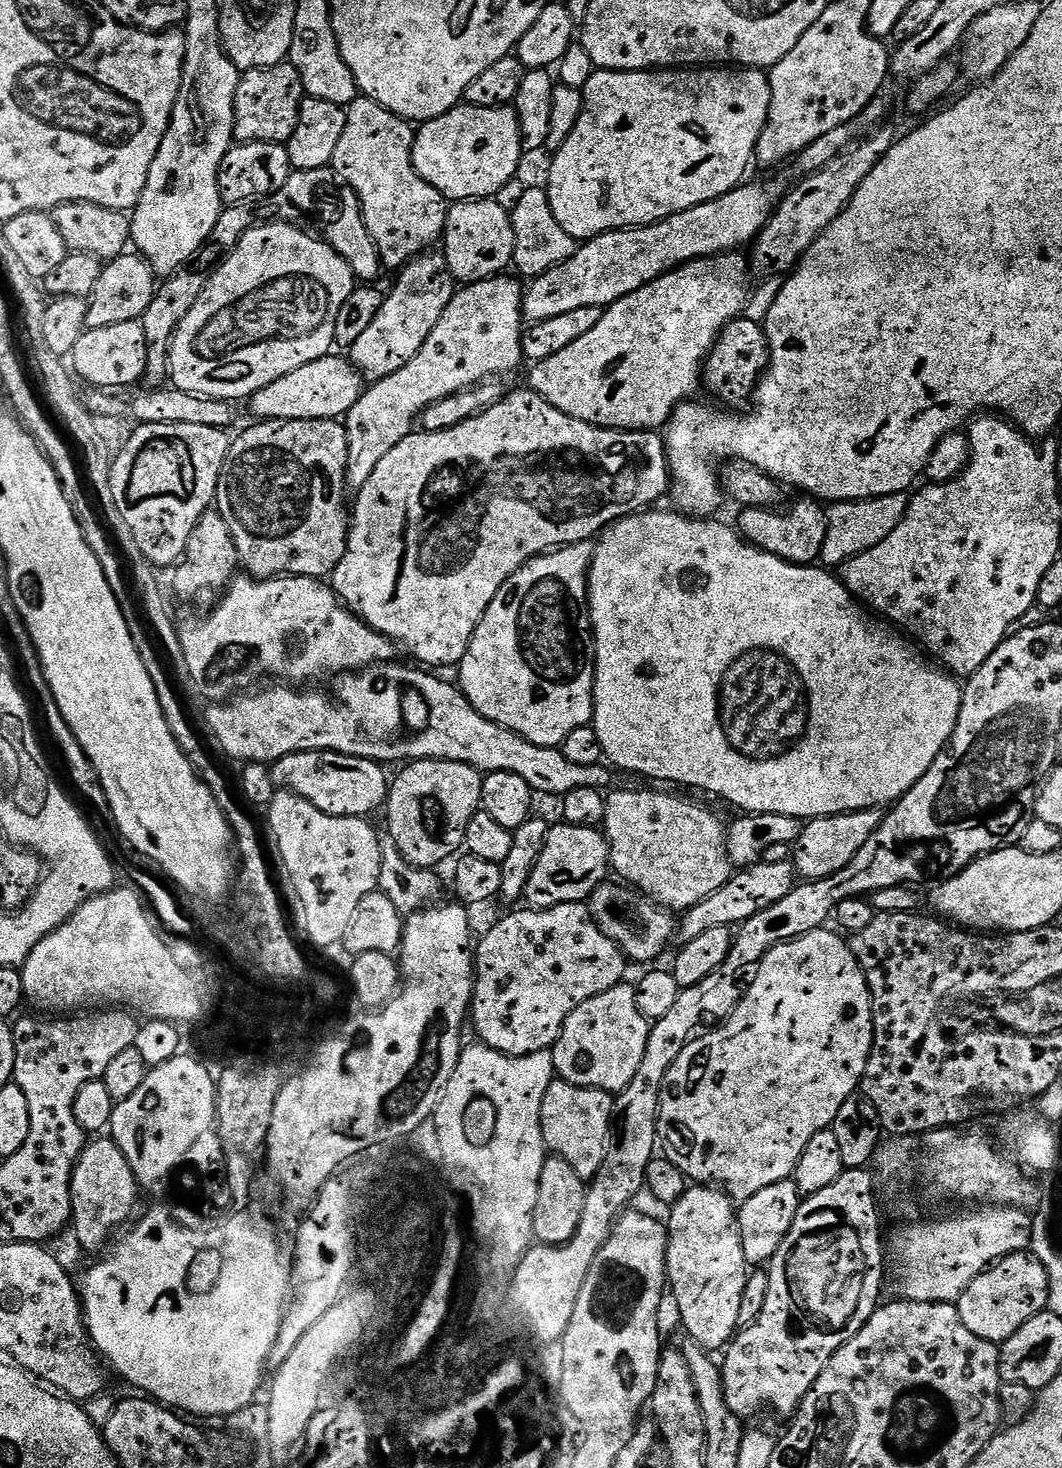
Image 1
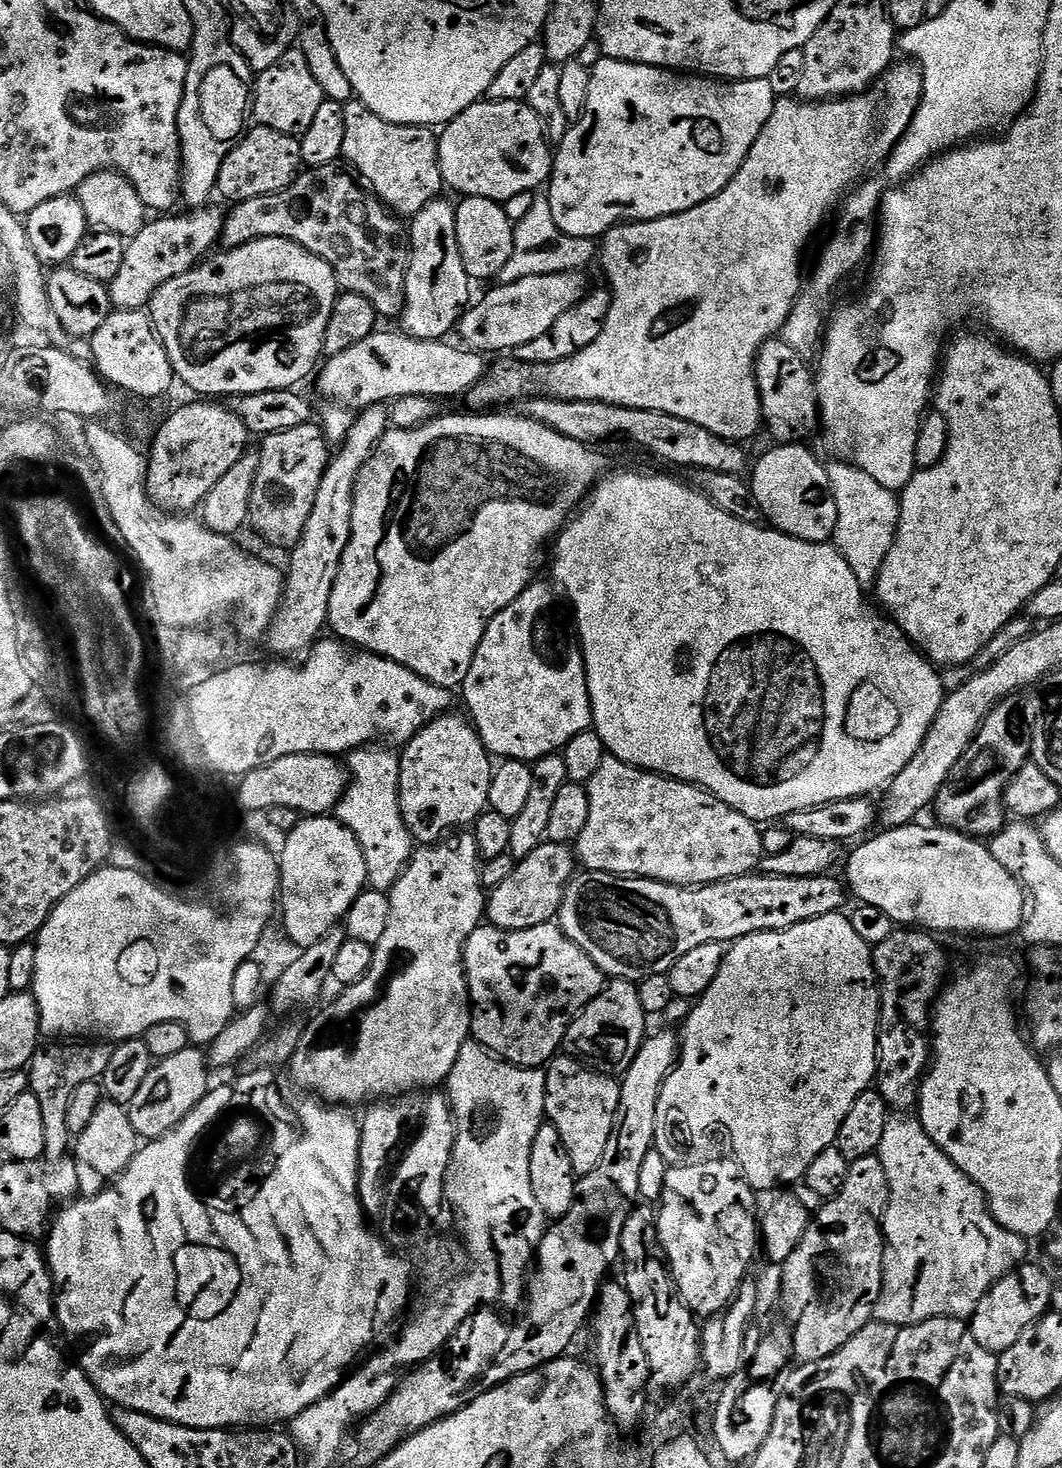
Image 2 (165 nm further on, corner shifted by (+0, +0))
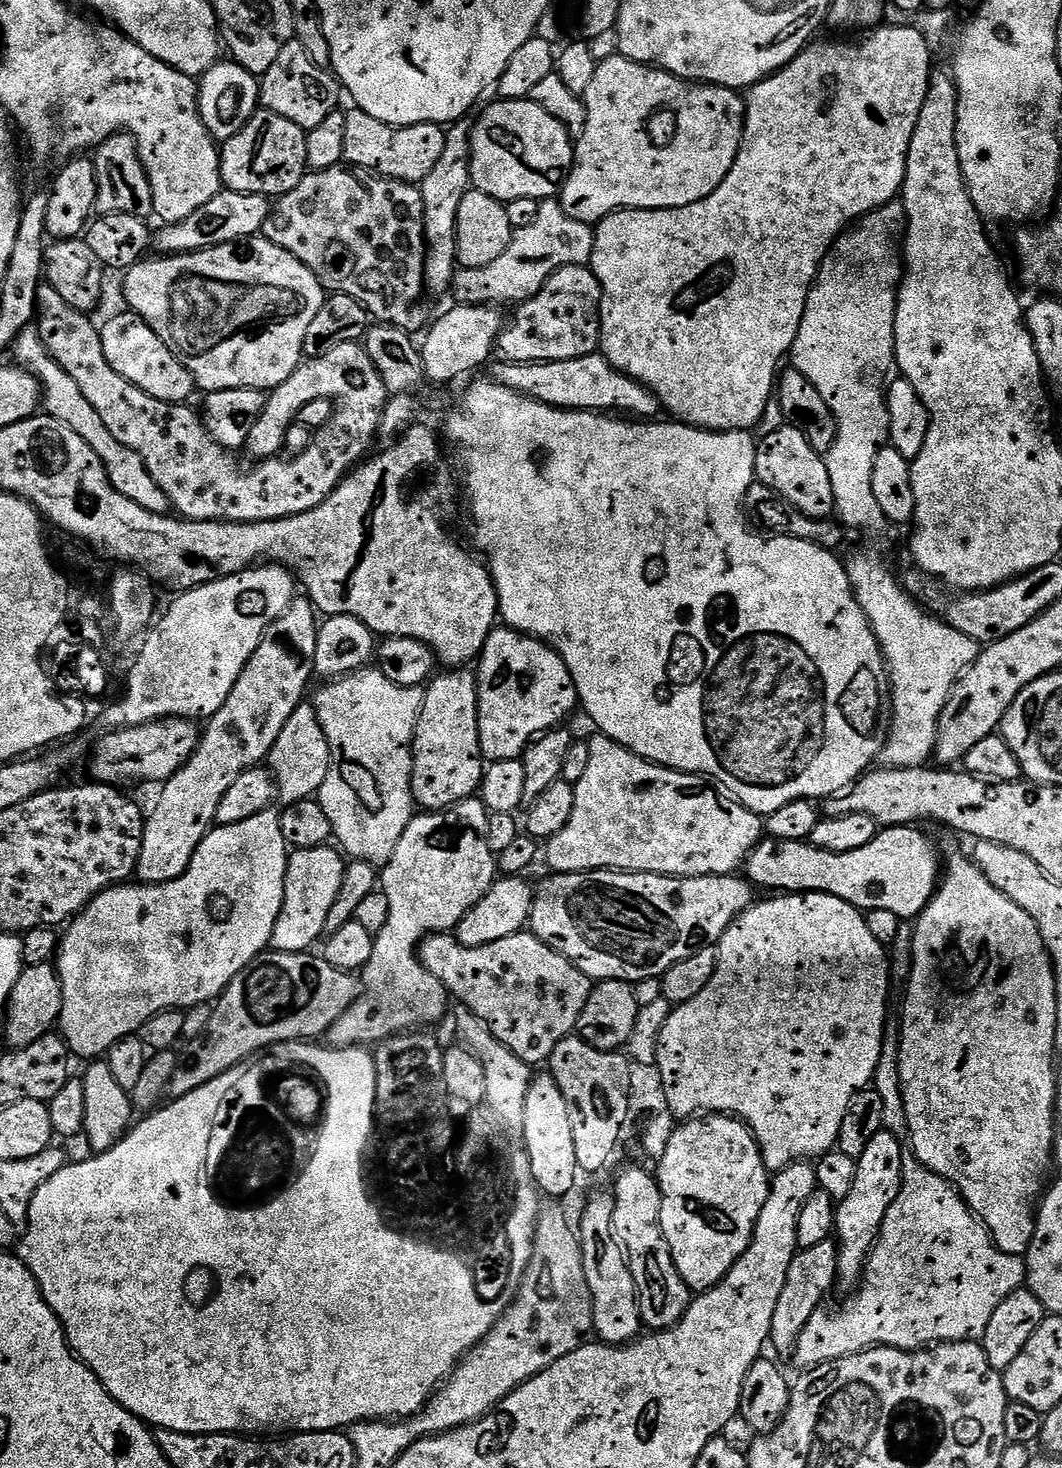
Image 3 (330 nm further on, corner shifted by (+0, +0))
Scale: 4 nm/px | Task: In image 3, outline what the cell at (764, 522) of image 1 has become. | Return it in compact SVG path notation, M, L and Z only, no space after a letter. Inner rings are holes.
M783 426L776 428L769 436L760 436L756 445L756 478L759 483L770 486L770 490L777 492L782 499L790 502L802 514L806 514L812 520L827 520L836 511L834 502L834 486L830 486L830 470L826 470L824 456L814 450L804 433L795 426Z

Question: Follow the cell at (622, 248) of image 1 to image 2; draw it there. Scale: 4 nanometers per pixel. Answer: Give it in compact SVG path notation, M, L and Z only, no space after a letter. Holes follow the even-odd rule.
M583 271L559 272L522 278L509 284L497 283L492 286L496 288L490 289L480 301L477 299L460 317L458 333L465 340L463 343L481 354L508 354L518 346L526 346L526 342L534 342L534 338L542 338L542 334L546 334L550 326L554 326L554 322L589 291L590 283L584 275Z

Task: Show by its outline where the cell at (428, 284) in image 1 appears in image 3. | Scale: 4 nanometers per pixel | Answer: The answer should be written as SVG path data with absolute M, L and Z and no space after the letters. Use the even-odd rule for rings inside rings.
M456 122L447 129L444 138L442 158L438 158L434 170L426 174L418 187L424 203L424 286L429 293L444 292L453 287L458 261L456 259L456 223L458 206L472 188L470 174L470 146L472 145L472 124Z

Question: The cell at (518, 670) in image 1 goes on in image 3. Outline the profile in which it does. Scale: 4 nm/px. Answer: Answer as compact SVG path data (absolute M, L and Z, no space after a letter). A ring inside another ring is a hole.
M497 626L492 629L491 634L486 638L486 642L484 643L484 649L480 651L480 655L478 657L478 665L480 664L480 668L477 667L475 669L476 674L476 693L478 694L478 734L480 735L480 745L482 746L482 754L484 755L484 760L491 762L493 760L518 760L521 759L524 755L524 749L528 747L529 744L532 743L533 740L536 739L537 736L545 733L553 731L561 725L565 723L564 719L567 718L568 715L571 714L572 711L577 711L578 708L578 697L576 694L576 688L572 684L572 675L570 674L570 670L566 670L566 662L562 662L562 658L552 649L548 644L544 643L543 640L538 640L534 636L529 636L526 632L516 632L513 628L507 626Z

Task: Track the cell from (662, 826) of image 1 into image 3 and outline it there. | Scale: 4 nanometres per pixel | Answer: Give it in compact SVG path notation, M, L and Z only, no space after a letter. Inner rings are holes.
M595 734L587 737L586 743L590 750L590 766L586 766L582 778L576 785L574 794L574 811L570 814L570 822L558 830L552 839L547 841L546 856L553 873L557 872L649 872L659 876L731 876L737 870L743 869L744 861L757 848L761 840L765 839L764 820L746 806L742 806L731 794L709 776L695 776L693 772L676 772L672 768L663 768L661 764L651 764L634 754L626 746L614 742L608 736Z

